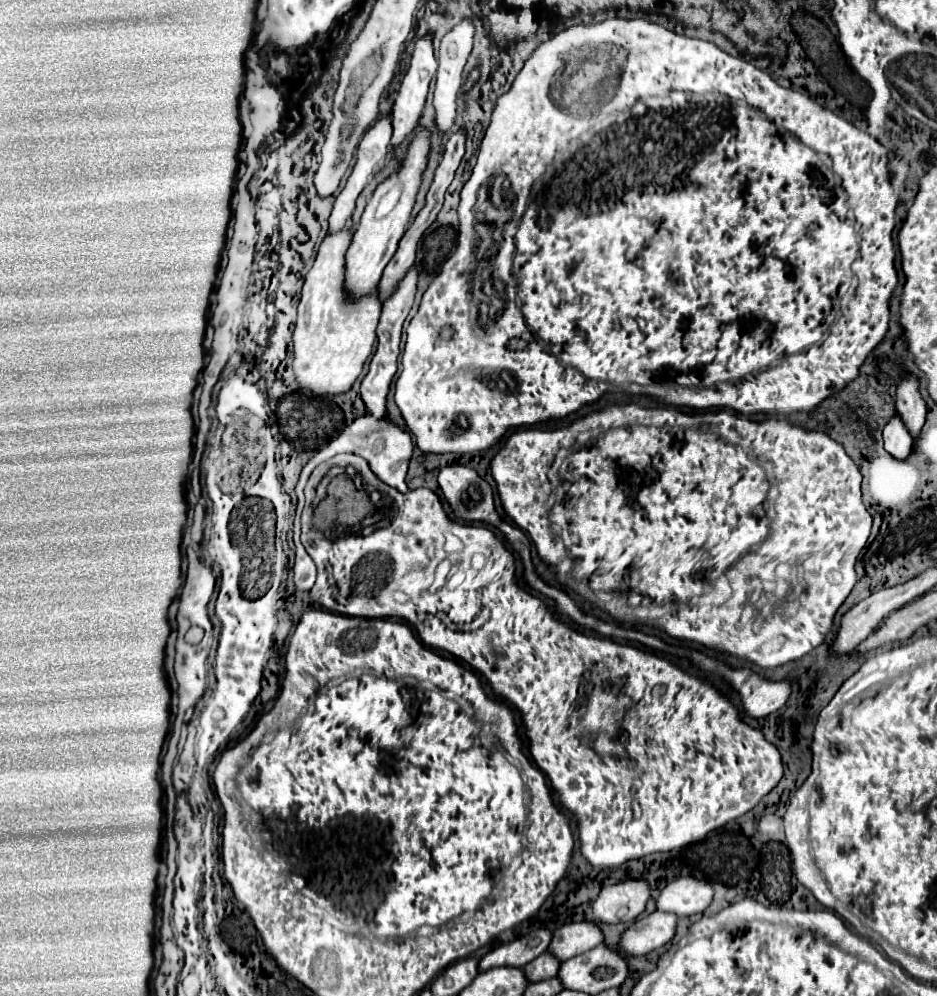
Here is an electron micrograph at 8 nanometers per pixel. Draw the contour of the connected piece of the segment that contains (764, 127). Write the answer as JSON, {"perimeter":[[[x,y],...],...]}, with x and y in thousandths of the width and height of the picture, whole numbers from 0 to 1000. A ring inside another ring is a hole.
{"perimeter":[[[654,17],[654,19],[646,19],[646,21],[641,21],[641,23],[633,23],[633,25],[612,25],[612,27],[607,27],[607,29],[603,29],[603,31],[599,31],[599,33],[594,33],[594,35],[592,35],[592,37],[588,37],[588,39],[586,39],[586,41],[582,41],[582,43],[577,43],[577,45],[575,45],[575,47],[573,47],[573,49],[571,49],[571,51],[569,51],[569,53],[567,53],[567,57],[565,57],[565,59],[562,59],[562,61],[560,61],[560,65],[558,65],[558,69],[556,69],[556,71],[554,71],[554,75],[552,75],[552,79],[550,79],[550,81],[547,81],[547,85],[545,85],[545,89],[543,89],[543,91],[541,91],[541,93],[537,93],[537,95],[535,95],[535,97],[533,97],[533,99],[530,99],[530,103],[528,103],[528,111],[526,111],[526,117],[524,117],[524,123],[522,123],[522,128],[520,128],[520,132],[518,132],[518,138],[515,138],[515,142],[513,142],[513,148],[511,148],[511,156],[509,156],[509,166],[507,166],[507,170],[505,170],[505,174],[503,174],[503,180],[501,180],[501,182],[498,182],[498,184],[496,184],[496,186],[494,186],[494,192],[492,192],[492,202],[490,202],[490,210],[488,210],[488,214],[490,214],[490,238],[488,238],[488,250],[486,250],[486,254],[483,254],[483,256],[481,256],[481,258],[479,258],[479,260],[477,260],[477,262],[475,262],[475,264],[473,264],[473,268],[471,268],[471,272],[469,272],[469,276],[466,276],[466,278],[464,278],[464,280],[462,280],[462,284],[460,284],[460,286],[458,286],[458,290],[456,290],[456,292],[454,292],[454,296],[451,296],[451,300],[449,300],[449,306],[447,306],[447,312],[445,312],[445,316],[443,316],[443,318],[441,318],[441,320],[439,320],[439,324],[436,324],[436,328],[434,328],[434,340],[432,340],[432,352],[430,352],[430,372],[428,372],[428,377],[426,377],[426,381],[424,381],[424,387],[422,387],[422,391],[424,391],[424,393],[422,393],[422,405],[424,405],[424,409],[426,409],[426,411],[428,411],[428,417],[430,417],[430,419],[432,419],[432,423],[434,423],[434,427],[436,427],[436,433],[439,433],[439,435],[441,435],[441,439],[443,439],[443,445],[445,445],[445,449],[447,449],[447,451],[449,451],[449,453],[454,453],[454,455],[505,455],[505,453],[518,453],[518,451],[524,451],[524,449],[528,449],[528,447],[533,447],[533,445],[535,445],[535,443],[537,443],[537,439],[539,439],[539,435],[541,435],[541,433],[543,433],[543,431],[552,431],[552,429],[565,429],[565,427],[573,427],[573,425],[582,425],[582,423],[594,423],[594,421],[605,421],[605,419],[607,419],[607,417],[612,417],[612,415],[616,415],[616,413],[620,413],[620,411],[624,411],[624,409],[629,409],[629,407],[633,407],[633,405],[637,405],[637,403],[639,403],[639,401],[641,401],[641,399],[644,399],[644,397],[648,397],[648,395],[650,395],[650,397],[654,397],[654,395],[658,395],[658,393],[661,393],[661,389],[663,389],[663,385],[680,385],[680,387],[669,387],[669,393],[667,393],[667,397],[688,397],[688,399],[695,399],[695,401],[697,401],[697,403],[699,403],[699,405],[701,405],[701,407],[718,407],[718,409],[735,409],[735,411],[742,411],[742,413],[750,413],[750,411],[759,411],[759,409],[772,409],[772,411],[782,411],[782,413],[787,413],[787,415],[791,415],[791,417],[808,417],[808,415],[816,415],[816,417],[831,417],[831,419],[840,419],[840,417],[844,417],[844,415],[866,415],[866,413],[870,413],[870,411],[872,411],[872,409],[874,409],[874,407],[876,407],[876,405],[878,405],[878,403],[883,403],[883,401],[885,401],[885,399],[889,399],[889,397],[891,397],[891,395],[895,395],[895,393],[900,393],[900,391],[902,391],[902,389],[904,389],[904,387],[906,387],[906,385],[910,385],[910,383],[912,383],[912,381],[915,381],[915,379],[917,379],[917,370],[919,370],[919,368],[921,368],[921,364],[923,364],[923,362],[925,362],[925,358],[927,358],[927,356],[930,356],[930,352],[932,352],[932,350],[934,350],[934,348],[936,348],[936,346],[938,346],[938,344],[940,344],[940,342],[942,342],[942,340],[945,340],[945,336],[947,336],[947,332],[949,332],[949,324],[951,324],[951,310],[949,310],[949,308],[951,308],[951,298],[953,298],[953,294],[955,294],[955,290],[957,290],[957,284],[959,284],[959,278],[957,278],[957,270],[955,270],[955,256],[957,256],[957,252],[955,252],[955,244],[953,244],[953,230],[955,230],[955,224],[957,224],[957,218],[955,218],[955,208],[957,208],[957,204],[959,204],[959,198],[957,198],[957,190],[955,190],[955,188],[953,188],[953,184],[951,184],[951,174],[949,174],[949,152],[947,152],[947,148],[942,148],[942,146],[940,146],[940,144],[938,144],[938,142],[936,142],[936,140],[934,140],[934,138],[930,138],[930,136],[927,136],[927,134],[925,134],[925,132],[919,132],[919,130],[917,130],[917,128],[912,128],[912,126],[910,126],[910,123],[906,123],[906,121],[904,121],[904,119],[900,119],[900,117],[898,117],[898,115],[893,115],[893,113],[889,113],[889,111],[887,111],[887,109],[883,109],[883,107],[878,107],[878,105],[874,105],[874,103],[870,103],[870,101],[868,101],[868,99],[866,99],[866,97],[863,97],[863,95],[859,95],[859,93],[853,93],[853,91],[848,91],[848,89],[840,89],[840,87],[834,87],[834,85],[831,85],[831,83],[827,83],[827,81],[825,81],[825,79],[823,79],[823,77],[821,77],[821,75],[819,75],[819,73],[816,73],[816,71],[810,71],[810,69],[808,69],[808,67],[806,67],[806,65],[801,65],[801,63],[797,63],[797,61],[791,61],[791,59],[787,59],[787,57],[782,57],[782,55],[778,55],[778,53],[774,53],[774,51],[769,51],[769,49],[767,49],[767,47],[765,47],[765,45],[761,45],[761,43],[759,43],[759,41],[750,41],[750,39],[742,39],[742,37],[733,37],[733,35],[727,35],[727,33],[718,33],[718,31],[714,31],[714,29],[710,29],[710,27],[705,27],[705,25],[701,25],[701,23],[695,23],[695,21],[688,21],[688,19],[663,19],[663,17]],[[684,160],[693,160],[693,164],[697,164],[697,160],[699,160],[699,166],[691,166],[691,164],[688,164],[688,166],[686,166],[686,164],[684,164]],[[586,166],[590,166],[590,176],[588,176],[588,180],[586,180],[586,182],[584,182],[584,184],[582,184],[582,188],[569,188],[569,186],[571,186],[571,182],[573,182],[573,180],[577,180],[577,178],[580,178],[580,176],[582,176],[582,172],[584,172],[584,168],[586,168]],[[530,176],[539,176],[539,178],[541,178],[541,180],[543,180],[543,182],[545,182],[545,186],[547,186],[547,193],[549,193],[549,194],[550,194],[550,195],[551,195],[551,196],[553,196],[553,199],[552,199],[552,200],[554,200],[554,207],[549,207],[549,208],[547,208],[547,209],[550,209],[550,210],[551,210],[551,211],[550,211],[550,213],[549,213],[549,217],[547,217],[547,220],[545,220],[545,221],[544,221],[544,222],[543,222],[543,224],[540,224],[540,231],[539,231],[539,228],[537,228],[537,226],[535,226],[535,228],[530,228],[530,230],[528,230],[528,232],[522,232],[522,234],[520,234],[520,228],[515,228],[515,234],[513,234],[513,224],[515,224],[515,222],[513,222],[513,220],[511,220],[511,218],[513,218],[513,216],[511,216],[511,212],[509,212],[509,216],[507,216],[507,202],[509,202],[509,192],[511,192],[511,190],[513,190],[513,184],[520,184],[520,182],[522,182],[522,180],[526,180],[526,178],[530,178]],[[555,220],[556,220],[556,222],[558,222],[558,220],[560,220],[560,222],[562,222],[562,220],[565,220],[565,228],[560,228],[560,240],[556,240],[556,248],[552,248],[552,252],[551,252],[551,246],[550,246],[550,236],[551,236],[551,233],[552,233],[552,230],[553,230],[553,229],[552,229],[552,224],[553,224],[553,222],[555,222]],[[505,228],[509,228],[509,234],[511,234],[511,250],[509,250],[509,256],[511,256],[511,260],[518,260],[518,256],[522,256],[522,252],[530,252],[530,248],[535,248],[535,250],[533,250],[533,252],[530,252],[530,256],[528,256],[528,268],[530,268],[530,272],[533,272],[533,274],[535,274],[535,272],[537,272],[537,284],[535,284],[535,280],[530,280],[530,276],[522,276],[522,268],[513,268],[513,274],[515,274],[515,276],[507,276],[507,286],[505,286],[505,268],[509,268],[509,256],[505,256],[505,244],[509,244],[509,236],[505,236]],[[520,238],[522,238],[522,244],[520,244],[520,246],[515,246],[515,240],[520,240]],[[910,272],[912,272],[912,276],[915,276],[915,284],[917,284],[917,286],[915,286],[915,292],[912,292],[912,300],[910,300],[910,302],[906,302],[906,304],[904,304],[904,308],[902,308],[902,310],[900,310],[900,312],[898,312],[898,316],[893,316],[893,296],[895,296],[895,292],[898,292],[898,290],[900,290],[900,288],[908,288],[908,282],[910,282],[910,280],[912,280],[912,276],[910,276]],[[825,366],[827,366],[827,377],[814,377],[814,374],[819,374],[819,372],[823,372],[823,370],[825,370]]]}

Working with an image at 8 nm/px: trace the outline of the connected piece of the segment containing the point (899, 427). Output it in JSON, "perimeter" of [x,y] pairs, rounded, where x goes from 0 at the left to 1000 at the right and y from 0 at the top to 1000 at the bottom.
{"perimeter":[[[957,415],[945,427],[942,441],[945,441],[945,451],[953,459],[957,459],[957,461],[968,461],[970,459],[970,455],[974,451],[974,439],[970,437],[970,433],[966,433],[966,425],[962,425]]]}

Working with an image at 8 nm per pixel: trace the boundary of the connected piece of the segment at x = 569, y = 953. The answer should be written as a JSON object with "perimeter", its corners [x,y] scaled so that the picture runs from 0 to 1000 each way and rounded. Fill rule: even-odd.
{"perimeter":[[[616,925],[616,927],[605,927],[590,935],[586,955],[594,959],[594,963],[605,965],[637,951],[641,945],[644,945],[644,935],[637,931],[637,927]]]}

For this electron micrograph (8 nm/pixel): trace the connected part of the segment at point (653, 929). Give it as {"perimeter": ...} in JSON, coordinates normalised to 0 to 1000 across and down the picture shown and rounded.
{"perimeter":[[[699,915],[680,923],[663,943],[663,955],[667,959],[686,959],[708,951],[720,941],[725,919]]]}

